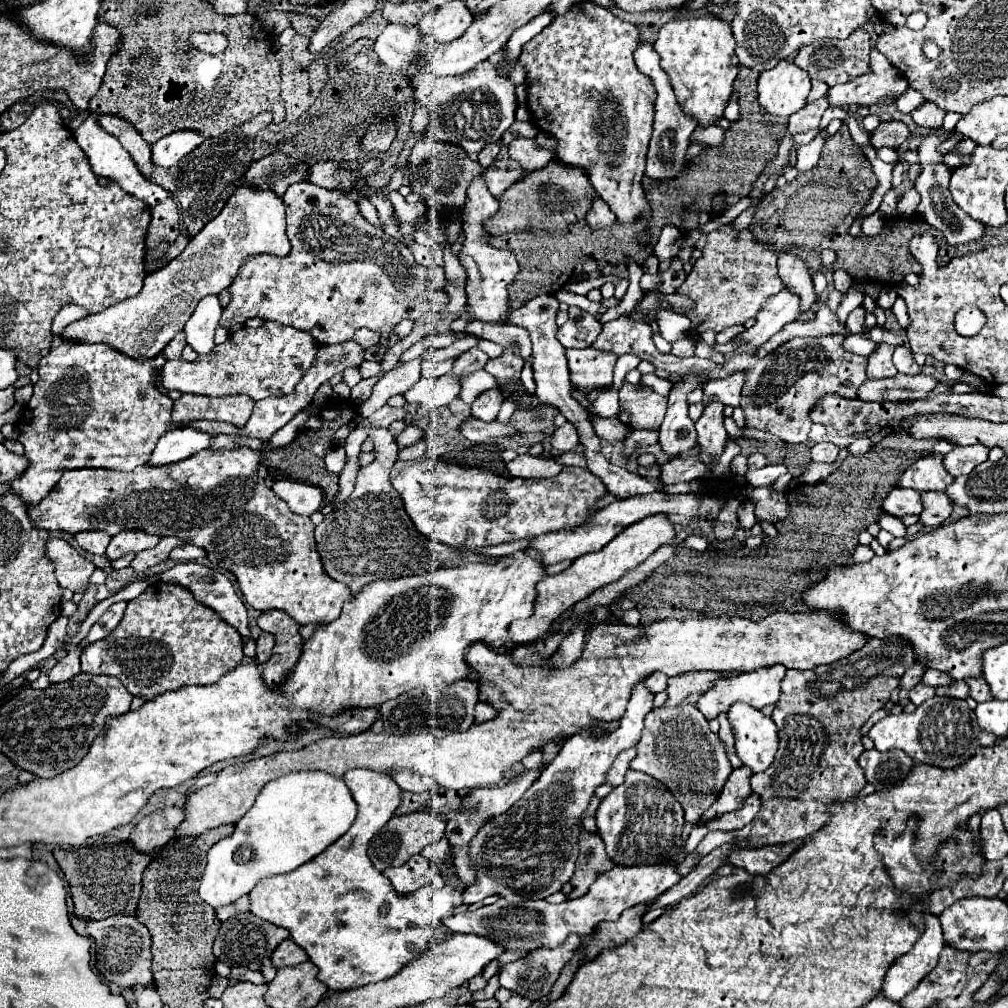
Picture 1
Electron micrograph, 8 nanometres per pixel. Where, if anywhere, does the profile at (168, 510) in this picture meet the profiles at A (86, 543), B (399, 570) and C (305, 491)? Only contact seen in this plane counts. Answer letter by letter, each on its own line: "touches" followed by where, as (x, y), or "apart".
A: touches (94, 530)
B: touches (334, 578)
C: touches (287, 504)

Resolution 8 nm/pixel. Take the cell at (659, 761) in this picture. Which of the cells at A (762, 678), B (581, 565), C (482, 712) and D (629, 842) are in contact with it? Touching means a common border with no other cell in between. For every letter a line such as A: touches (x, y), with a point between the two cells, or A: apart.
A: touches (701, 711)
B: apart
C: apart
D: touches (665, 786)

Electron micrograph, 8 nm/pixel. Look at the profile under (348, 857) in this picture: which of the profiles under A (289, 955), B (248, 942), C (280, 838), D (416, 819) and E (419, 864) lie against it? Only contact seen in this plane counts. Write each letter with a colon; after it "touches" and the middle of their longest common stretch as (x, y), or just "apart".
A: touches (300, 946)
B: touches (270, 922)
C: touches (324, 848)
D: touches (367, 845)
E: touches (397, 889)

